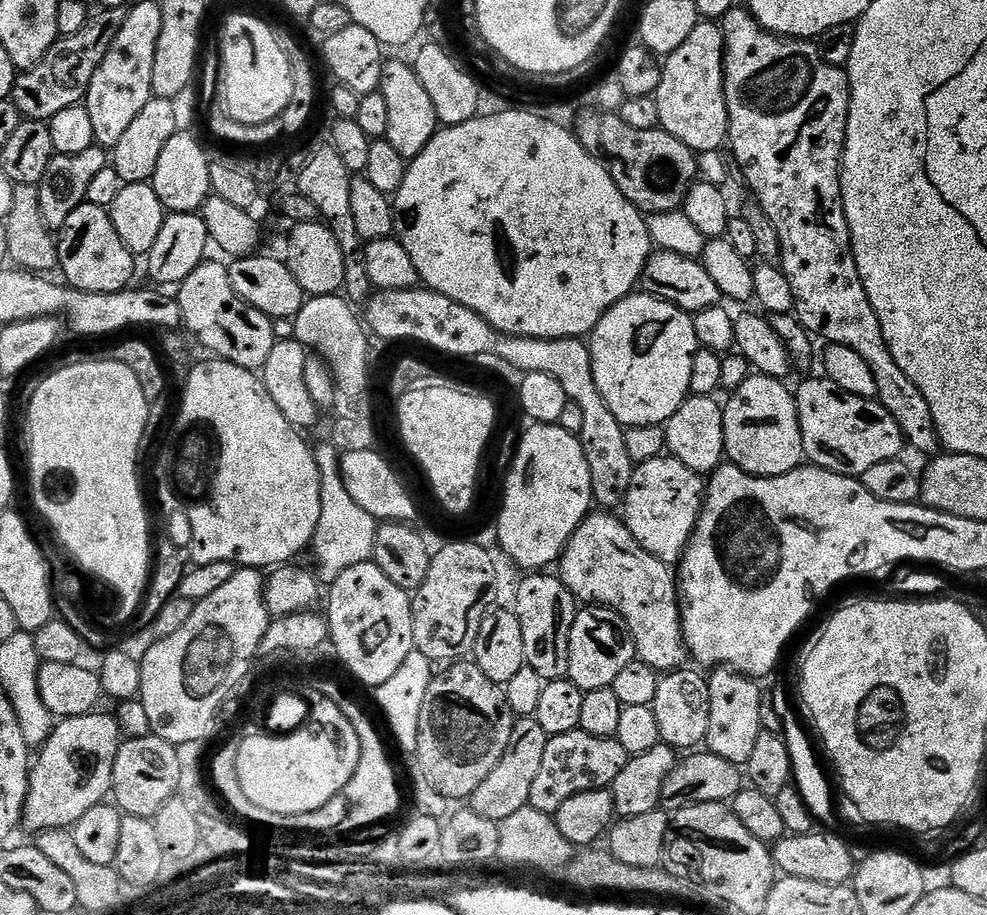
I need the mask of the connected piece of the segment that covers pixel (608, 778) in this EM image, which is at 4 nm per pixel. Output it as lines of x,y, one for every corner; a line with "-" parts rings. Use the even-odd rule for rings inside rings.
581,728
566,734
549,736
538,775
530,789
528,807
555,814
558,806
566,802
566,798
582,794
582,790
611,789
614,778
622,774
622,766
626,766
629,758
626,746
622,746
622,742
618,742
615,736
594,738
594,734
586,734

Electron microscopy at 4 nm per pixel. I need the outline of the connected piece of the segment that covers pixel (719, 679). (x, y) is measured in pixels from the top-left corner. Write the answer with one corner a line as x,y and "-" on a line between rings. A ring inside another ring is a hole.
721,666
707,677
710,690
710,730
706,741
707,751
718,754
726,762
737,766
747,765
750,753
758,743
760,726
760,688
755,679
741,676
727,666

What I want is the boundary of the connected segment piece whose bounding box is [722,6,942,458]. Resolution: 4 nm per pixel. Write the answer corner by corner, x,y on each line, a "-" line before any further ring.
743,6
730,9
724,15
722,27
724,30
724,93
726,94
726,110
728,111
727,143
730,148
732,144
733,157
731,156
731,159
734,164
734,159
736,159
736,164
740,167
740,172
744,175
744,180
748,183
749,190
756,195
753,196
755,203
759,204
766,214
766,218
770,218
770,222
774,222
774,230
778,230
778,238
780,239
778,266
786,274
786,278
790,282
790,290
794,292
794,302
796,303
794,315
800,321
800,325
813,337
819,338
821,336
824,342
828,344
850,346
850,350
855,350
866,361
866,366
870,366
870,370
876,379
875,399
879,400
880,405
886,410
890,410
890,418
894,418
894,422
898,422
907,447
909,449
913,448
916,452
921,452
922,455
928,456
927,458
935,457
941,451
942,445
938,438
938,430
934,426
934,416
930,414
930,406
927,405
926,398
922,398
922,392
918,390
918,386
914,386
914,382
910,382
910,378
906,378
906,374
902,374
902,370
898,370
898,362
894,362
894,354
890,354
890,346
886,346
884,341
882,326
878,322
878,314
874,314
874,306
870,306
870,298
866,298
866,290
862,286
862,278
858,274
858,266
852,253
852,239
850,238
850,230
846,222
844,203
840,193
840,165
844,159
846,122
850,114
850,82
848,81
847,71
844,68
839,68
830,62
826,62
822,58
819,47
811,39
785,38
767,32
753,18
751,12

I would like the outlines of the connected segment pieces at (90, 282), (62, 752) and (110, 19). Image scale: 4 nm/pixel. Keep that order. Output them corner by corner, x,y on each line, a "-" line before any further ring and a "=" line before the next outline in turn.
84,203
66,218
64,227
58,232
58,251
60,254
59,271
64,271
63,279
79,292
97,292
110,294
123,292
132,280
132,271
136,264
134,254
118,238
118,230
114,230
112,213
102,206
=
115,715
69,716
61,719
60,724
53,730
40,757
35,757
32,766
32,776
28,779
28,793
24,799
23,827
29,828
32,834
41,832
55,832
71,829
73,824
94,806
105,803
106,797
112,791
112,775
114,774
114,760
118,758
118,750
122,743
120,724
=
128,8
97,11
88,24
78,30
78,34
70,34
57,40
55,46
44,55
42,62
32,68
23,69
17,75
10,97
12,105
18,109
21,117
47,122
61,110
83,105
88,99
88,87
94,78
94,70
102,66
102,58
106,58
127,17

